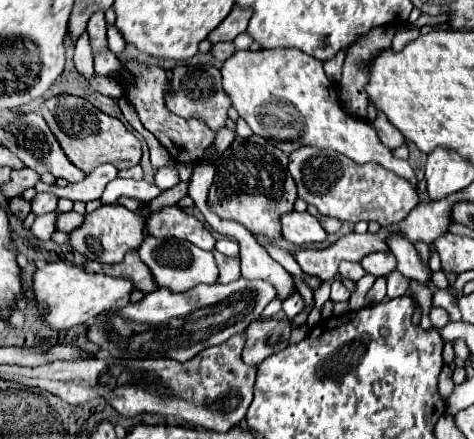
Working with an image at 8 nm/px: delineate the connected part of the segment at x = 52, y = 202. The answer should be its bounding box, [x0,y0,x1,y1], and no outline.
[32,194,58,216]

